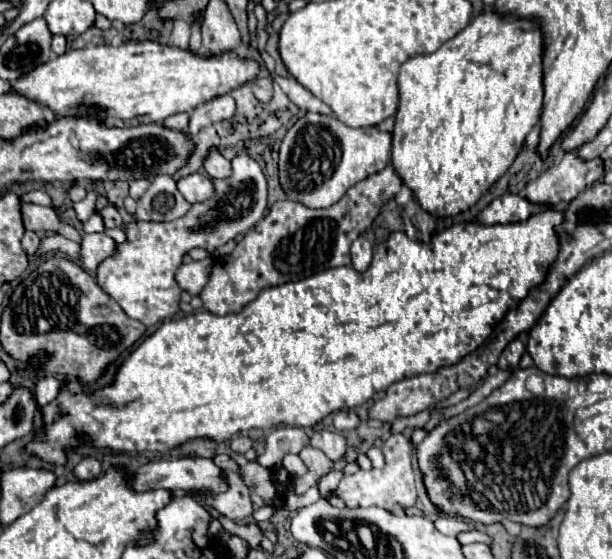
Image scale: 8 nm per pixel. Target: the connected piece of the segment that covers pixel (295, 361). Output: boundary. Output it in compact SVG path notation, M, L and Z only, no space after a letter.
M542 208L542 212L532 214L524 222L514 222L514 224L478 224L478 222L462 222L446 228L440 234L434 234L430 242L416 242L410 240L404 232L392 232L384 244L378 246L374 252L372 264L366 272L356 272L352 266L340 266L340 268L330 268L320 274L314 274L310 278L298 280L298 282L288 282L282 286L266 288L258 294L254 302L244 306L242 312L238 314L226 314L226 316L216 316L206 310L198 310L180 320L166 320L150 338L146 338L132 354L130 358L120 366L116 372L114 386L108 386L104 390L98 390L92 398L86 394L70 394L62 390L58 398L42 408L44 416L44 430L42 434L36 434L36 438L26 446L28 452L36 454L38 458L52 462L52 464L64 464L64 448L68 446L80 446L80 434L88 434L92 438L94 448L112 448L118 452L166 452L172 450L174 446L190 440L190 438L212 438L216 442L230 440L230 436L250 430L250 428L262 428L270 430L274 426L286 424L286 426L316 426L322 422L328 414L342 410L342 408L356 408L364 402L368 402L376 392L386 390L390 384L412 378L418 374L430 374L446 366L454 366L460 362L464 356L472 354L476 348L480 348L490 336L492 330L502 318L516 308L532 288L538 288L540 284L546 282L546 276L552 268L552 264L558 258L560 252L560 238L556 232L556 226L564 222L564 212L556 208Z

